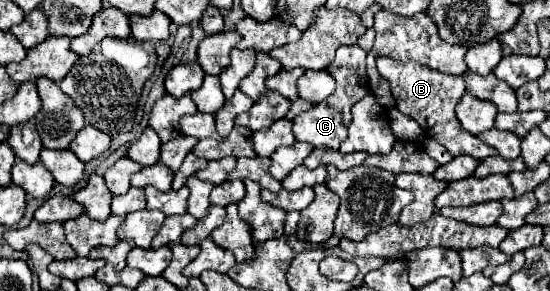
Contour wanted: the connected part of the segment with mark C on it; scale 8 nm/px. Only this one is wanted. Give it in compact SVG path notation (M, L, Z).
M342 45L336 51L336 57L332 65L326 69L328 73L334 73L336 79L336 91L322 103L314 105L312 109L300 113L298 117L292 119L292 133L296 141L306 141L314 147L328 147L328 149L338 149L340 143L346 139L346 127L352 119L352 105L362 101L362 97L368 93L368 75L366 75L366 51L362 51L358 45Z

